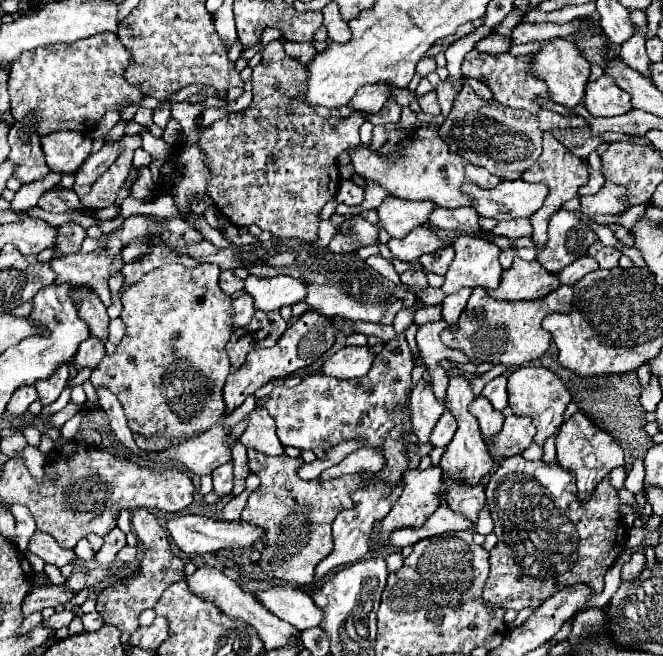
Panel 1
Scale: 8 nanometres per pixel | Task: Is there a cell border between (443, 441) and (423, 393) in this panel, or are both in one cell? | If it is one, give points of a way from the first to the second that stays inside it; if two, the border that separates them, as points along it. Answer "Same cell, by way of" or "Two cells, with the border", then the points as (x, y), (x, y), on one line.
Two cells, with the border (430, 442), (430, 434), (434, 431), (435, 425), (437, 424), (439, 417), (441, 417), (441, 415), (446, 410)

